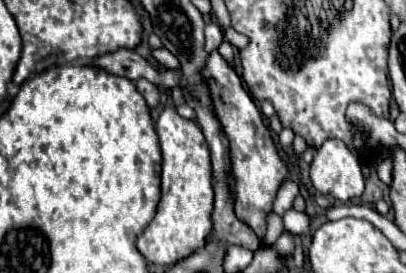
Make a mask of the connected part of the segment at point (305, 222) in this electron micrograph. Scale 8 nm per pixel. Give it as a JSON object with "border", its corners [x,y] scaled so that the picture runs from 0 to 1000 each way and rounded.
{"border":[[[709,769],[700,784],[700,835],[719,857],[754,857],[764,842],[764,799],[749,777]]]}

